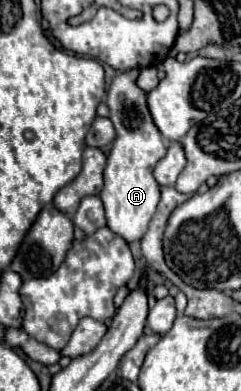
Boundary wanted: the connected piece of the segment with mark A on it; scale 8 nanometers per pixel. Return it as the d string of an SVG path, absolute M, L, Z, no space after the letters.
M131 70L115 76L107 90L107 106L111 110L109 118L117 130L117 138L107 156L105 186L99 194L105 206L107 226L125 242L137 242L147 232L159 204L159 184L153 178L153 168L167 152L165 142L147 110L147 96L135 86L137 74L139 70Z

